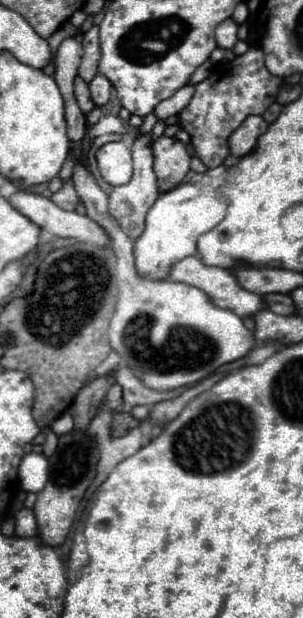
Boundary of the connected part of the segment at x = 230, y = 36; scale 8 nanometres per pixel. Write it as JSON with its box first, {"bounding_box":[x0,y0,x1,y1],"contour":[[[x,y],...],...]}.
{"bounding_box":[216,18,238,48],"contour":[[[228,18],[216,28],[216,44],[220,48],[234,48],[236,42],[238,42],[238,24],[232,18]]]}

